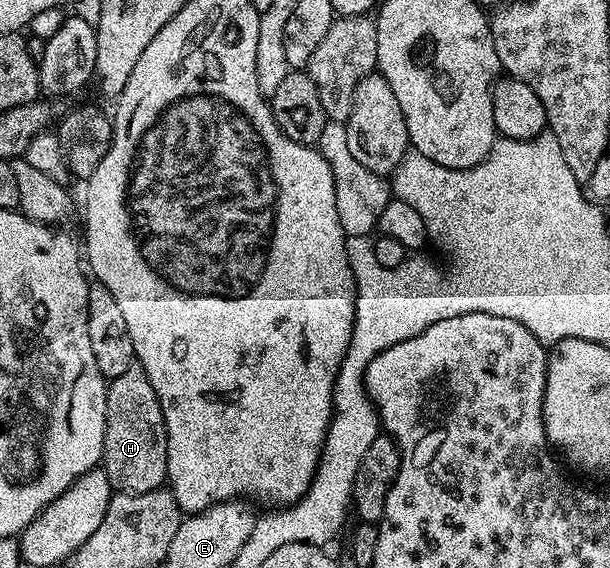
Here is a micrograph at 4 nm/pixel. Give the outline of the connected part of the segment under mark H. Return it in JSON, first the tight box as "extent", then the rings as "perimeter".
{"extent":[101,362,168,495],"perimeter":[[[138,362],[133,363],[120,377],[109,380],[106,388],[106,428],[101,466],[113,490],[135,495],[159,490],[167,482],[168,437],[164,413],[156,393]]]}

